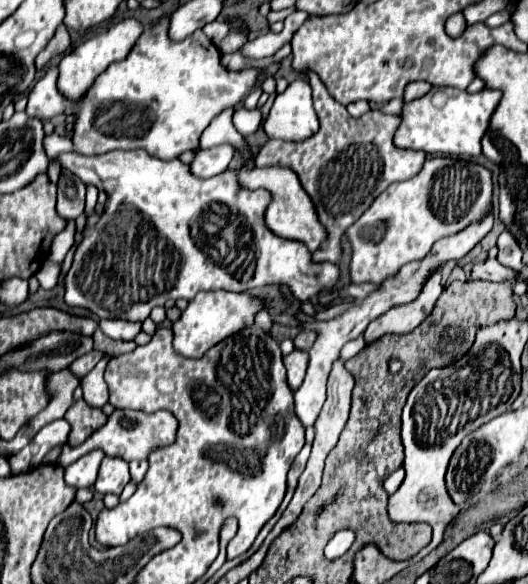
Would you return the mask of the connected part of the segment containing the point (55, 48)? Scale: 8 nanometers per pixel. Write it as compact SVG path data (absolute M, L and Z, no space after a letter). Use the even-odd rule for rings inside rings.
M64 25L58 27L54 39L48 43L48 47L36 57L36 69L42 71L54 57L62 57L70 49L70 33Z

